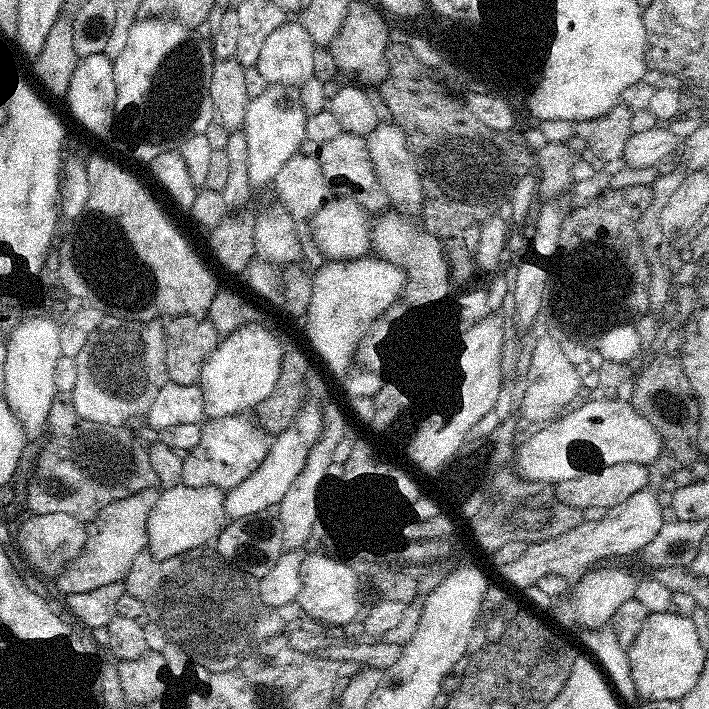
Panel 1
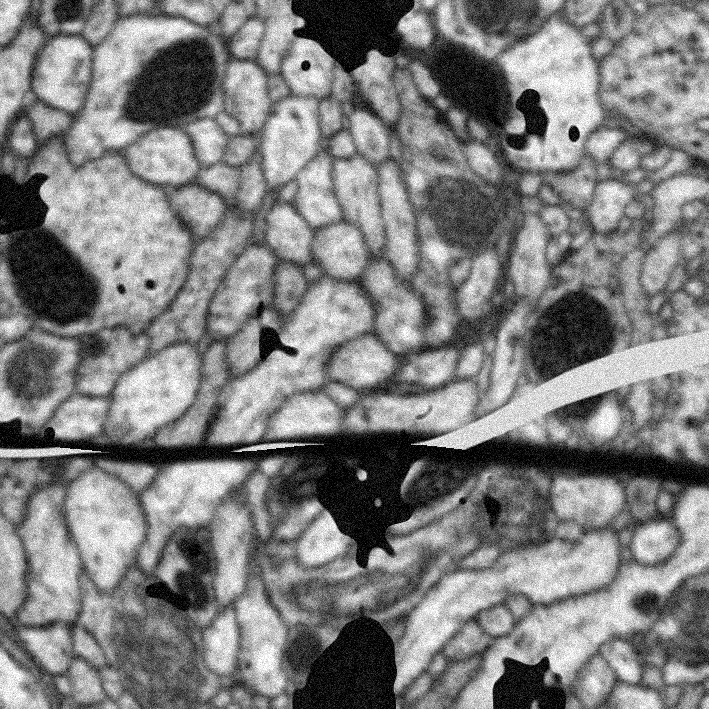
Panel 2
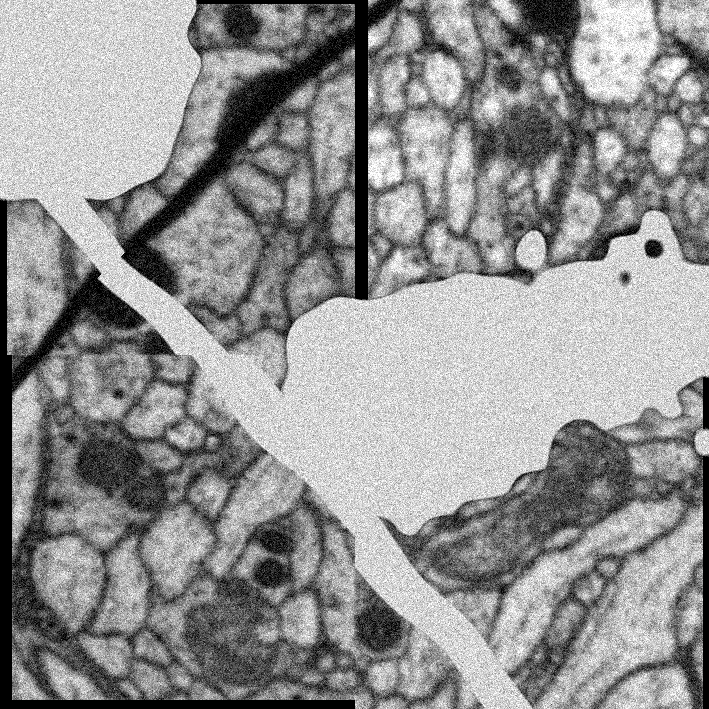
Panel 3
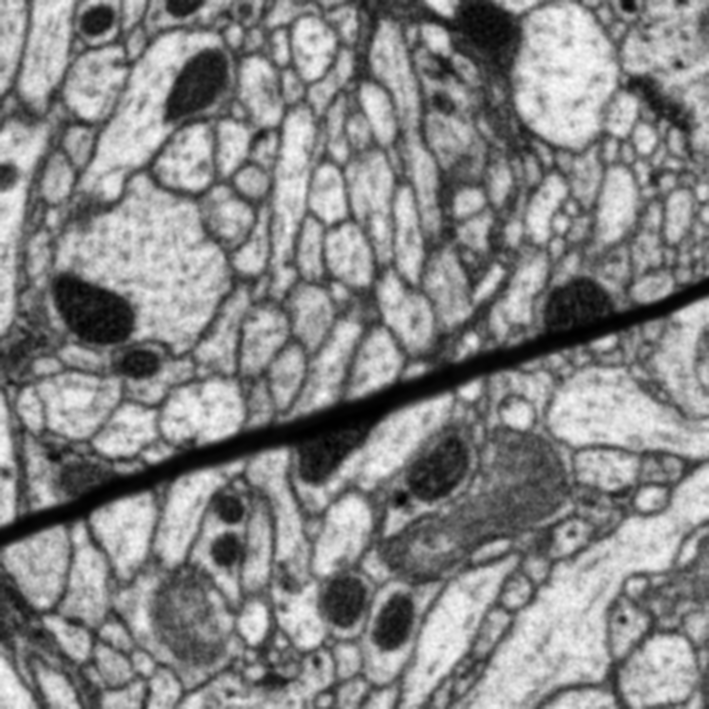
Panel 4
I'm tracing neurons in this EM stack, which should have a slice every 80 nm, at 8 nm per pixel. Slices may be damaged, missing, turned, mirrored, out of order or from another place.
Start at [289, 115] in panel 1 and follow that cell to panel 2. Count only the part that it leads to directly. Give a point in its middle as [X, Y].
[293, 133]

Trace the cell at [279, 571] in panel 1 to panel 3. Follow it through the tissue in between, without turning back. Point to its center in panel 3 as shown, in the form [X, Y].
[300, 616]

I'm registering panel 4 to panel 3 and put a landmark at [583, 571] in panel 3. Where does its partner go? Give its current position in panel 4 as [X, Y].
[517, 576]

